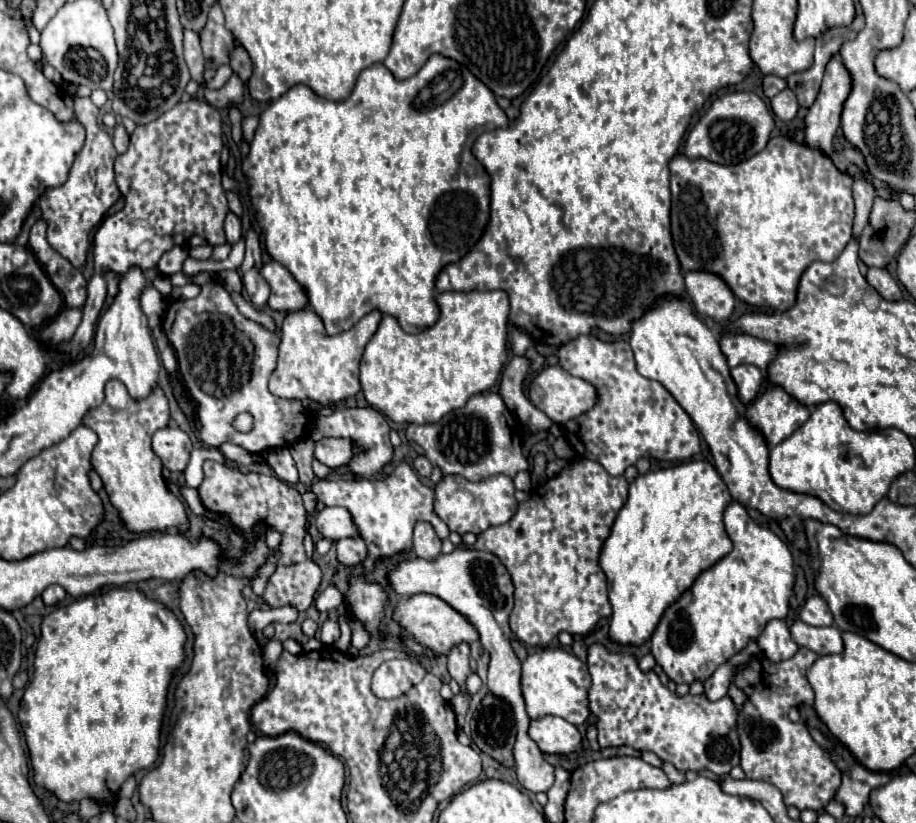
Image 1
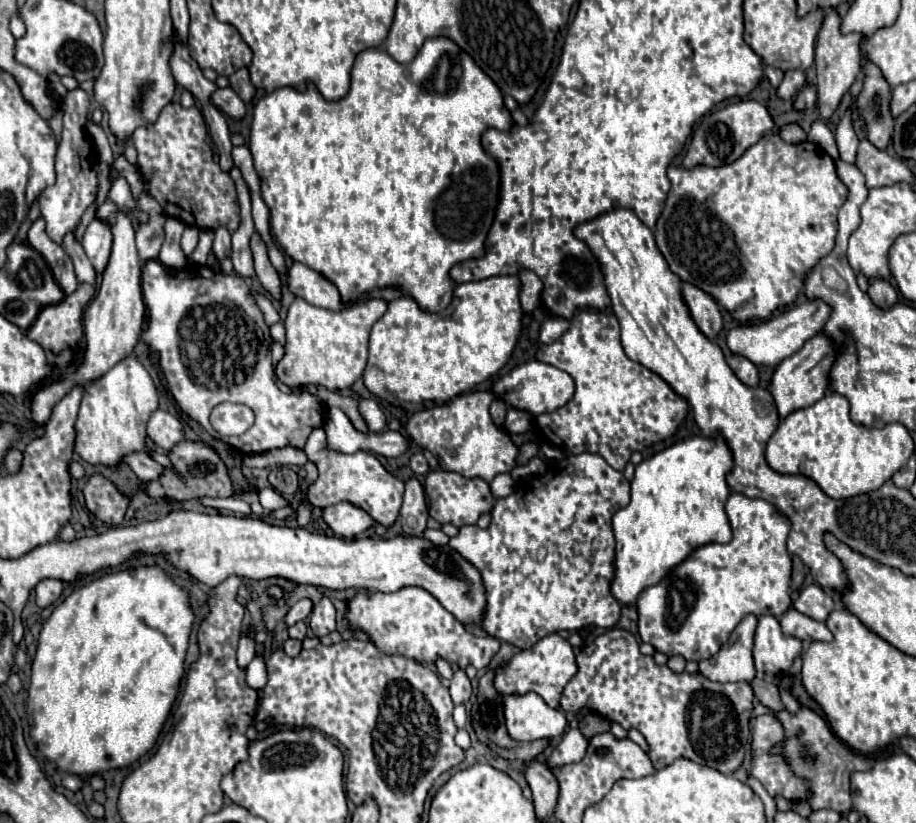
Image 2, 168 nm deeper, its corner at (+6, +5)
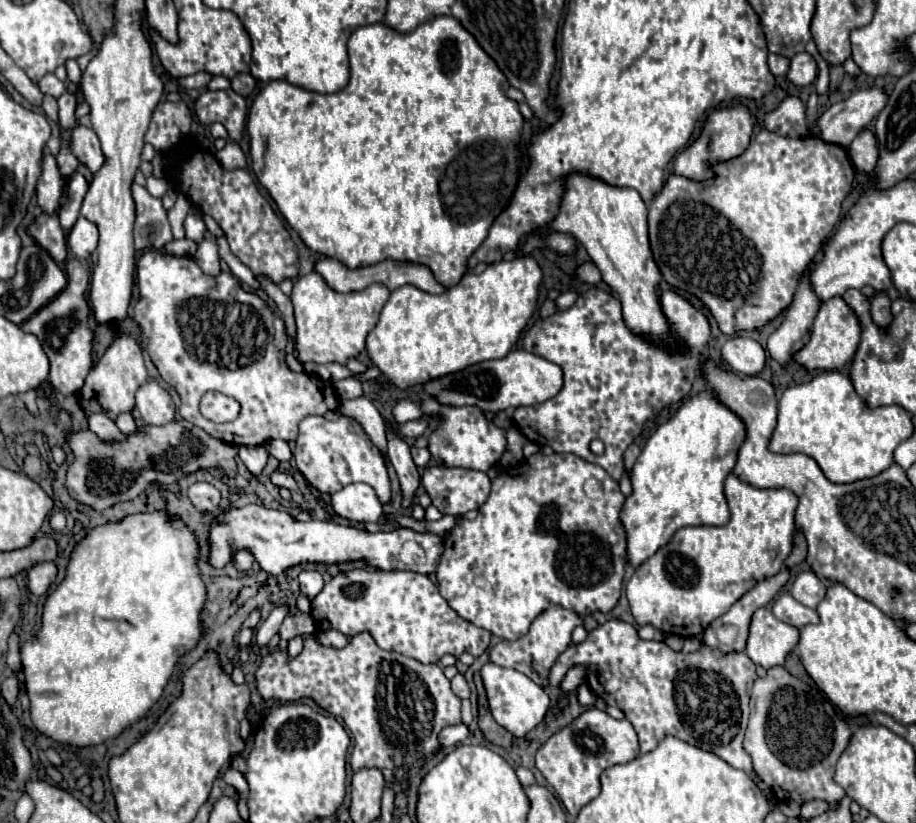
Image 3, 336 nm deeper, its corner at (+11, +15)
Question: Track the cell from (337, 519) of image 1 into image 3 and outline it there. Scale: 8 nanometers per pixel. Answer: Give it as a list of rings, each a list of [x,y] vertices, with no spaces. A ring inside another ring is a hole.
[[[352,483],[332,495],[330,507],[342,519],[352,523],[376,523],[382,515],[382,503],[366,483]]]

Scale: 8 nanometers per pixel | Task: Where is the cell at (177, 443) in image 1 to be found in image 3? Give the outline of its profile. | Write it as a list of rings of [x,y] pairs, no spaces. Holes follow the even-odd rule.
[[[148,381],[138,389],[136,409],[148,425],[166,425],[176,415],[170,393],[158,381]]]

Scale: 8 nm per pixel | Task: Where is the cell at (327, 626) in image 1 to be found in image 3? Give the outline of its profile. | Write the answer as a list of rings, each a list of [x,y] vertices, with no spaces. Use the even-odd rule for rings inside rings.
[[[302,571],[300,573],[300,591],[312,601],[312,597],[316,597],[316,593],[320,593],[320,589],[324,589],[324,579],[318,571]]]

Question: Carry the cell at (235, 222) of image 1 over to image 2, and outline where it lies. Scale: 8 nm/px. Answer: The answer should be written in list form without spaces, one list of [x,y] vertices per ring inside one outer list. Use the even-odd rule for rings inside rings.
[[[219,227],[215,231],[215,243],[213,243],[213,253],[217,259],[227,259],[231,253],[231,235],[225,227]]]

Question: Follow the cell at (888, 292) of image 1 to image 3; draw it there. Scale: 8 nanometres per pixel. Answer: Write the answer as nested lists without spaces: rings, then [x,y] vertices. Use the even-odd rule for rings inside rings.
[[[876,293],[872,297],[872,319],[882,327],[886,327],[890,323],[890,319],[892,319],[892,315],[890,315],[890,299],[888,299],[886,293]]]

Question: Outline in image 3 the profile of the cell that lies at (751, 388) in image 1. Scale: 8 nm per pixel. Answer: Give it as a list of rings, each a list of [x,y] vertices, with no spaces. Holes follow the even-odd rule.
[[[730,337],[722,347],[722,357],[732,371],[742,375],[756,375],[764,367],[764,349],[748,337]]]

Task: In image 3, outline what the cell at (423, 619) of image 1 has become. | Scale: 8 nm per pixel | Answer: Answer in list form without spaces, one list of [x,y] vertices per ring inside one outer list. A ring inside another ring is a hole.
[[[352,569],[346,573],[338,573],[330,583],[324,585],[322,593],[312,603],[312,617],[318,631],[336,629],[344,633],[346,637],[354,637],[356,633],[368,631],[376,645],[386,651],[396,651],[406,657],[412,657],[420,663],[438,663],[442,655],[450,653],[454,657],[460,657],[462,653],[470,653],[474,657],[480,657],[492,639],[492,633],[486,629],[480,629],[468,621],[464,621],[450,605],[440,597],[440,591],[436,585],[420,573],[412,571],[368,571],[368,569]]]

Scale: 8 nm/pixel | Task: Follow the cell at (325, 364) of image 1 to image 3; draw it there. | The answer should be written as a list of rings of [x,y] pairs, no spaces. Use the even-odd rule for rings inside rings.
[[[308,273],[294,281],[292,289],[292,305],[294,305],[294,321],[296,321],[296,341],[294,347],[298,351],[300,363],[340,363],[346,365],[348,359],[358,357],[364,351],[366,335],[378,323],[380,311],[388,301],[390,291],[384,285],[370,285],[358,293],[336,293],[332,291],[318,273]]]

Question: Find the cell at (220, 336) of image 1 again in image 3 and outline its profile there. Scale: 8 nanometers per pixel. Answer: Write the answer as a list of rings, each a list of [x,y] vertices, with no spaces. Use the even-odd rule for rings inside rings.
[[[148,251],[148,253],[142,253],[138,263],[136,263],[136,283],[138,283],[138,291],[140,291],[140,301],[134,305],[134,321],[140,325],[142,329],[142,335],[146,339],[146,353],[150,355],[152,363],[156,365],[160,377],[178,391],[180,399],[182,399],[182,407],[180,407],[180,415],[198,425],[200,429],[204,429],[208,435],[220,439],[220,441],[226,441],[230,445],[262,445],[262,443],[268,443],[272,439],[282,439],[282,441],[296,441],[298,437],[298,423],[308,417],[308,415],[326,415],[330,409],[334,409],[336,405],[330,405],[328,401],[328,393],[326,393],[326,383],[320,381],[318,377],[312,377],[308,373],[292,373],[288,371],[288,367],[284,365],[284,345],[286,345],[286,327],[284,327],[284,321],[264,303],[264,299],[260,299],[256,293],[250,293],[250,291],[244,291],[242,285],[238,283],[238,279],[232,275],[232,273],[220,273],[220,275],[206,275],[198,263],[192,259],[192,257],[174,257],[174,255],[166,255],[166,253],[160,253],[160,251]],[[208,391],[220,391],[224,395],[230,395],[234,397],[238,403],[240,403],[240,415],[238,419],[234,419],[232,423],[224,423],[224,425],[218,425],[218,423],[212,423],[208,421],[206,417],[202,417],[198,405],[200,405],[200,397]]]

